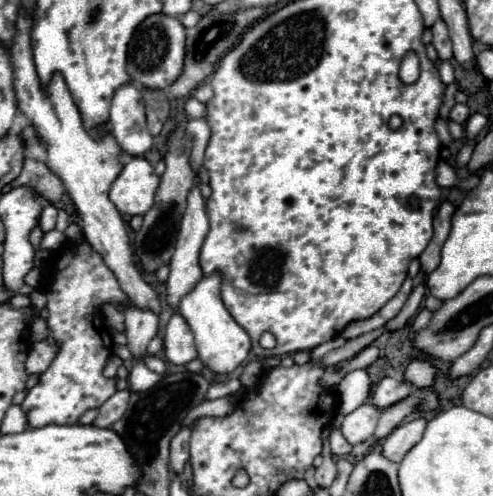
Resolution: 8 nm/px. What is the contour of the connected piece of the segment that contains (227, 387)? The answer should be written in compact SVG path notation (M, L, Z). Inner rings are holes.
M231 379L224 384L210 384L210 388L206 393L206 400L214 400L226 396L234 395L242 387L239 379Z

